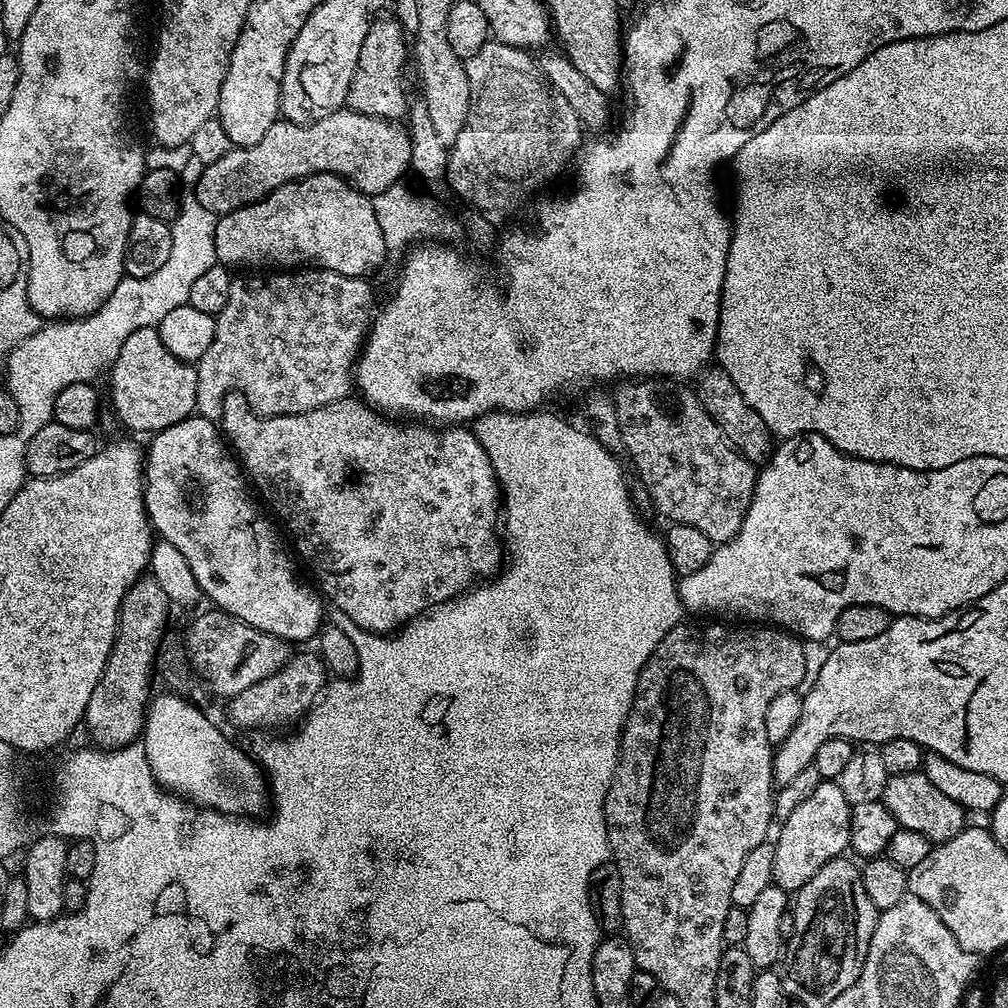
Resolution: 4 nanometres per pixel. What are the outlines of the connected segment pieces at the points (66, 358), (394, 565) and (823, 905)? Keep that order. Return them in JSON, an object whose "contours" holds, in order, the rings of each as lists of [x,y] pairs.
{"contours":[[[[194,198],[189,199],[189,204],[181,203],[178,211],[171,221],[171,232],[168,238],[169,250],[165,254],[165,260],[151,269],[149,276],[125,275],[118,282],[118,286],[106,298],[106,302],[96,311],[79,318],[64,318],[59,322],[48,322],[40,327],[36,333],[12,348],[8,356],[8,384],[18,406],[22,410],[22,426],[18,435],[27,442],[42,430],[42,426],[53,423],[52,407],[60,392],[66,386],[83,380],[91,381],[92,375],[99,368],[107,369],[115,360],[118,350],[122,350],[122,342],[134,334],[134,330],[143,328],[156,328],[178,306],[188,302],[190,290],[194,287],[194,281],[200,277],[210,266],[217,263],[215,252],[215,230],[217,213],[211,212],[206,206],[202,206]]],[[[231,391],[224,400],[224,412],[219,418],[219,423],[243,471],[249,477],[256,476],[258,483],[265,484],[268,487],[269,498],[292,519],[293,530],[300,532],[296,536],[296,548],[304,555],[305,562],[312,567],[313,574],[320,579],[325,592],[323,595],[325,597],[328,595],[336,603],[337,613],[350,618],[359,628],[364,628],[367,632],[392,634],[408,621],[424,615],[429,608],[464,595],[479,581],[476,580],[479,576],[491,577],[501,567],[500,544],[496,541],[496,515],[499,512],[501,515],[502,512],[502,489],[490,458],[480,444],[480,436],[473,429],[473,433],[468,429],[471,427],[444,426],[446,428],[441,432],[435,432],[424,424],[395,424],[394,421],[379,416],[371,403],[360,398],[352,399],[336,400],[332,404],[306,410],[302,414],[261,416],[248,407],[243,394]]],[[[848,858],[826,862],[794,896],[796,976],[824,1002],[838,998],[858,978],[866,962],[878,909],[866,894],[864,877]]]]}

